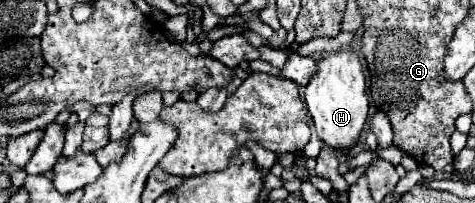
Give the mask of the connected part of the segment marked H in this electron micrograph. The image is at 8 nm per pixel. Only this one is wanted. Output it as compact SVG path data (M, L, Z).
M338 50L324 56L318 62L318 74L304 88L304 98L308 112L314 120L318 138L334 148L336 152L348 154L360 138L360 132L368 118L368 96L366 96L366 78L362 64L352 50Z

